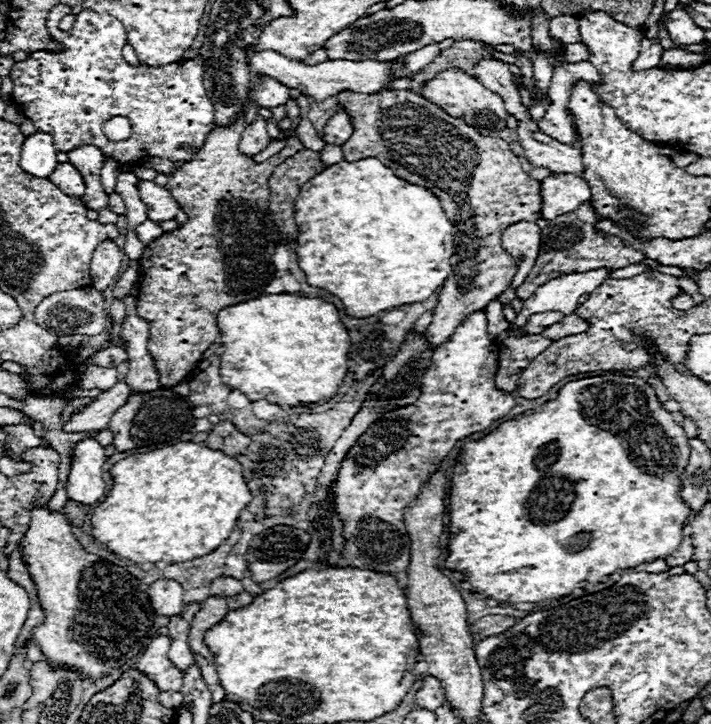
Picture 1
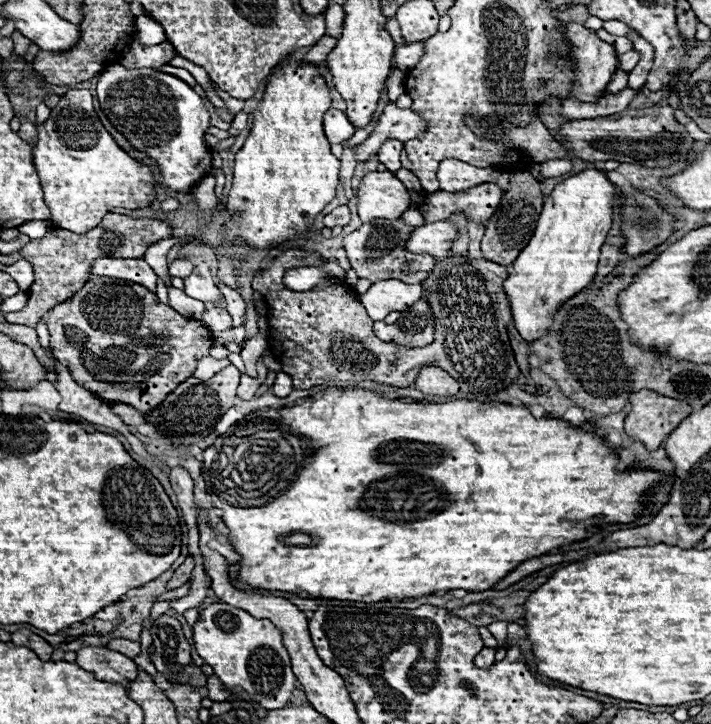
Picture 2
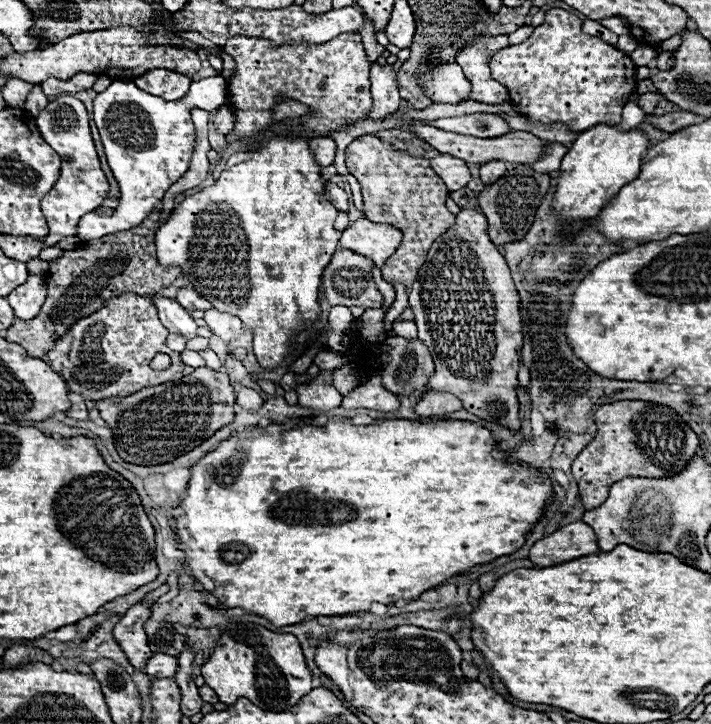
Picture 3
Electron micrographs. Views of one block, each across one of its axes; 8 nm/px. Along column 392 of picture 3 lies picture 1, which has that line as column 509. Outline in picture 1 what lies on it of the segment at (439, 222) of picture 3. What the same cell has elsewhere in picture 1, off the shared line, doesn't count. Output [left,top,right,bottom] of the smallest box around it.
[338,90,542,348]

